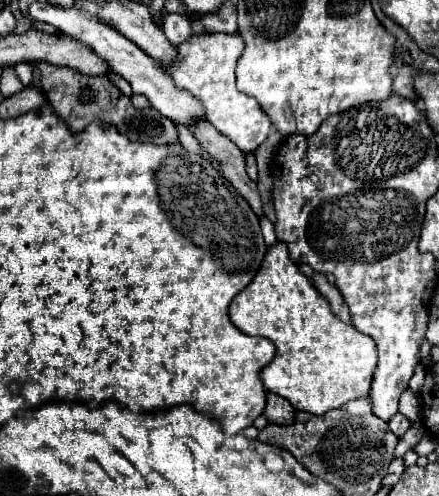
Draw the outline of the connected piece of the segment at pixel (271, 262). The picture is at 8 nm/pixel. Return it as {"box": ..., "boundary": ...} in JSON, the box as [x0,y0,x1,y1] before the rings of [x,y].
{"box":[230,243,376,415],"boundary":[[[284,243],[268,247],[252,283],[232,299],[230,321],[242,333],[270,339],[276,345],[276,355],[260,371],[260,379],[266,391],[288,399],[294,409],[324,415],[350,399],[368,395],[376,369],[372,337],[332,315],[328,301],[290,261]]]}

